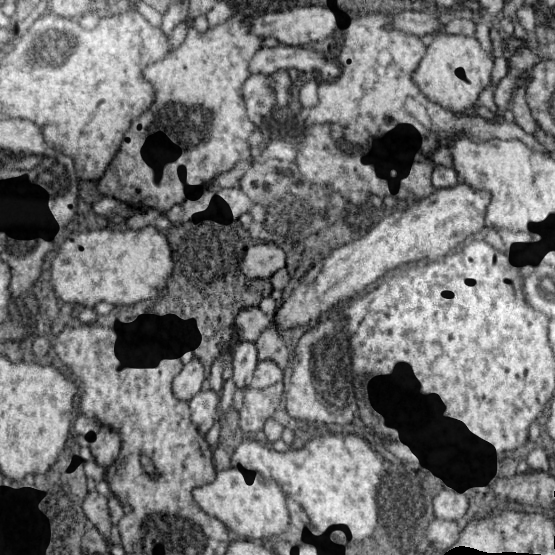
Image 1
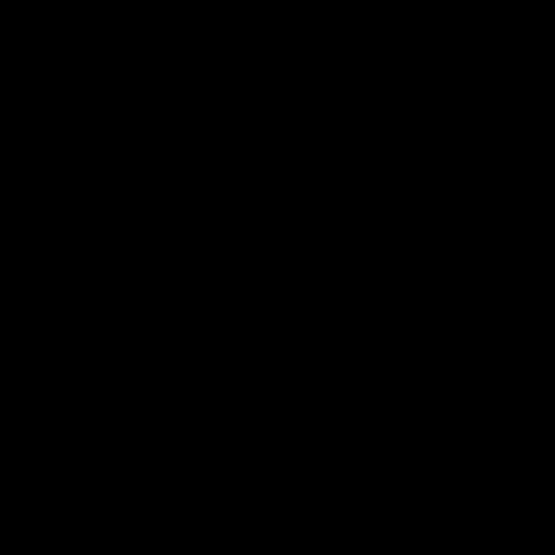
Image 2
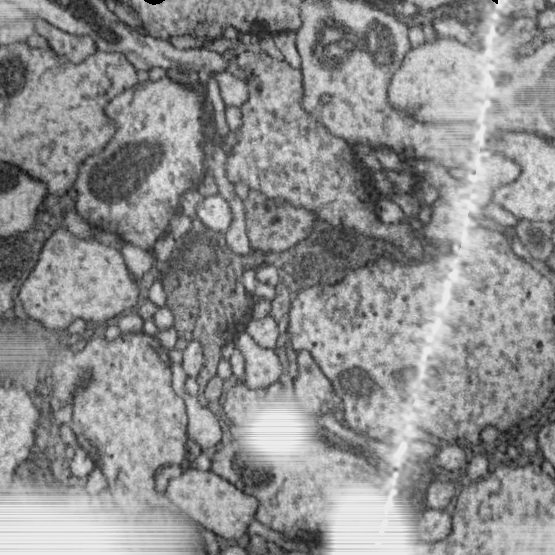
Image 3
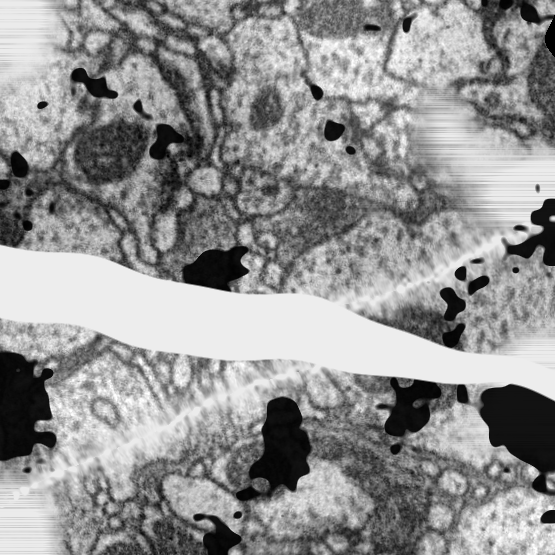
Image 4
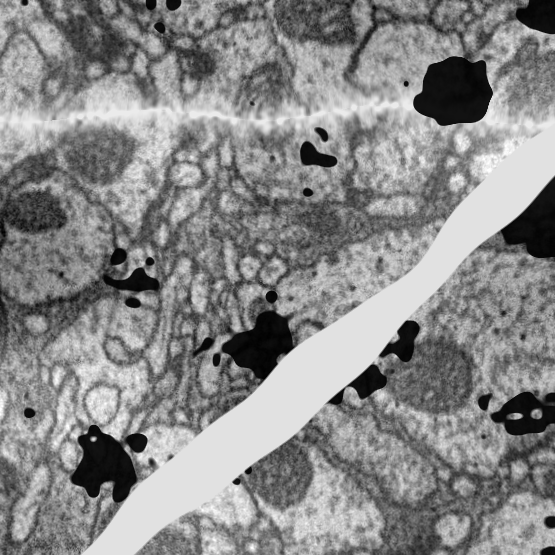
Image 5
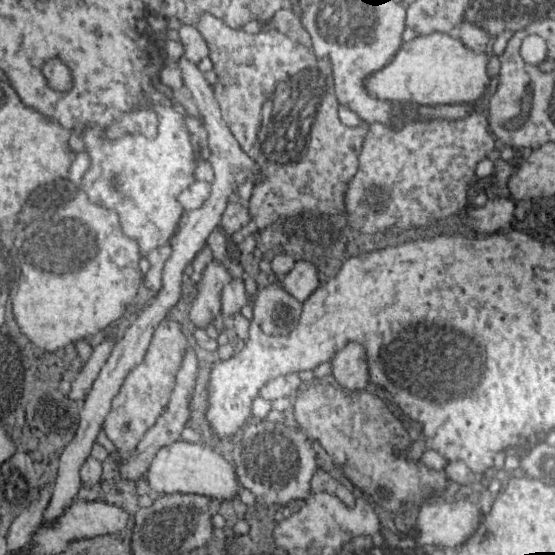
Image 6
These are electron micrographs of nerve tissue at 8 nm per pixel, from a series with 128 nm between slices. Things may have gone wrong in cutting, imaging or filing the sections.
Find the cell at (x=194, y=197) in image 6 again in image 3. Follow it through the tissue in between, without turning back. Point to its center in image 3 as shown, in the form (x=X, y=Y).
(x=213, y=211)

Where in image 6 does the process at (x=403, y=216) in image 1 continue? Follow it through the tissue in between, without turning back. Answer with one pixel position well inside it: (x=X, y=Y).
(x=550, y=171)

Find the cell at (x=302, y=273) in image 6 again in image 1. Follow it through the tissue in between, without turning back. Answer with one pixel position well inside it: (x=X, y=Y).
(x=246, y=355)

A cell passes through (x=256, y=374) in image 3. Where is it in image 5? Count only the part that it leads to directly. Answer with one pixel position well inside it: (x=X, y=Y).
(x=255, y=299)

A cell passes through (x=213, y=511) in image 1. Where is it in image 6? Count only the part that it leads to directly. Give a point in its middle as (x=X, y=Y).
(x=181, y=467)

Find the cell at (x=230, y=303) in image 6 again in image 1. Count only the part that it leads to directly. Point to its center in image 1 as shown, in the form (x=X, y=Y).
(x=190, y=382)

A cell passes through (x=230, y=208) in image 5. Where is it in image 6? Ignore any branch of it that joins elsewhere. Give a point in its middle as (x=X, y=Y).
(x=237, y=216)

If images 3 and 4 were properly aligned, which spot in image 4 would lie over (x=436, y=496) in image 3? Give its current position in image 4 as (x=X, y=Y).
(x=441, y=517)

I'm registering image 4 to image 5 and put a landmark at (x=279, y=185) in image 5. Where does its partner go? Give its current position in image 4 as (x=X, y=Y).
(x=272, y=174)

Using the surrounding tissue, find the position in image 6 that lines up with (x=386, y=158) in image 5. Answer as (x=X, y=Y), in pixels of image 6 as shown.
(x=400, y=170)

